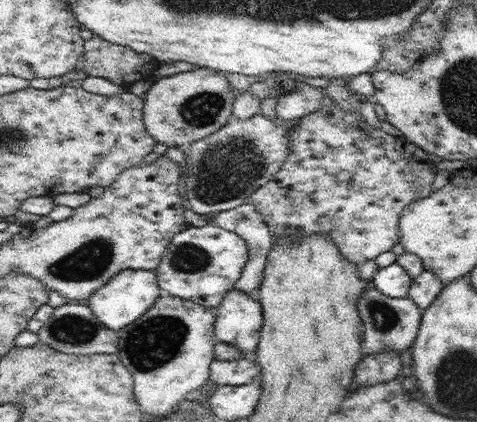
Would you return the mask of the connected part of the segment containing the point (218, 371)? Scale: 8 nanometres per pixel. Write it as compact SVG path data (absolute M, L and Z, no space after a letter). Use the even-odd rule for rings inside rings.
M251 356L230 361L214 358L209 367L209 379L217 386L246 385L258 378L259 369Z

